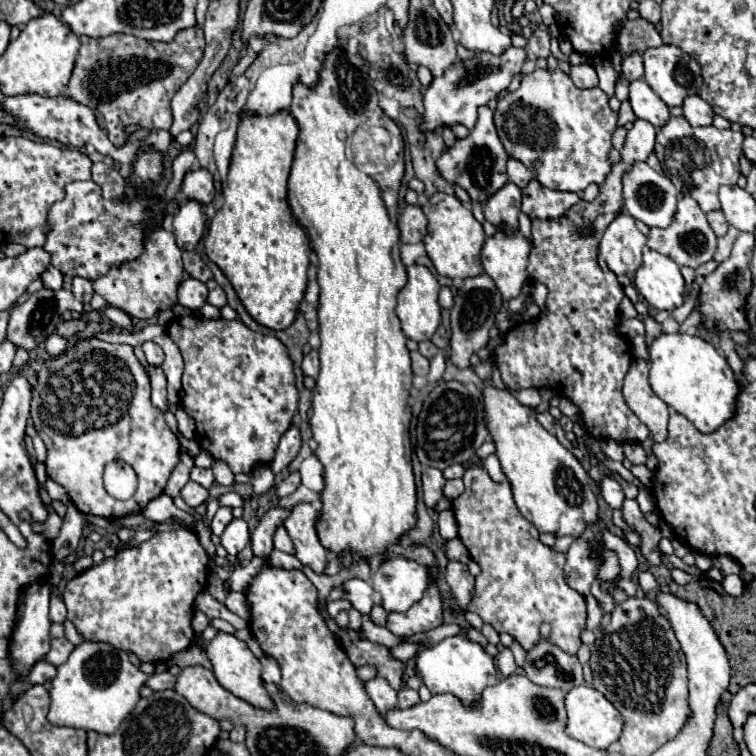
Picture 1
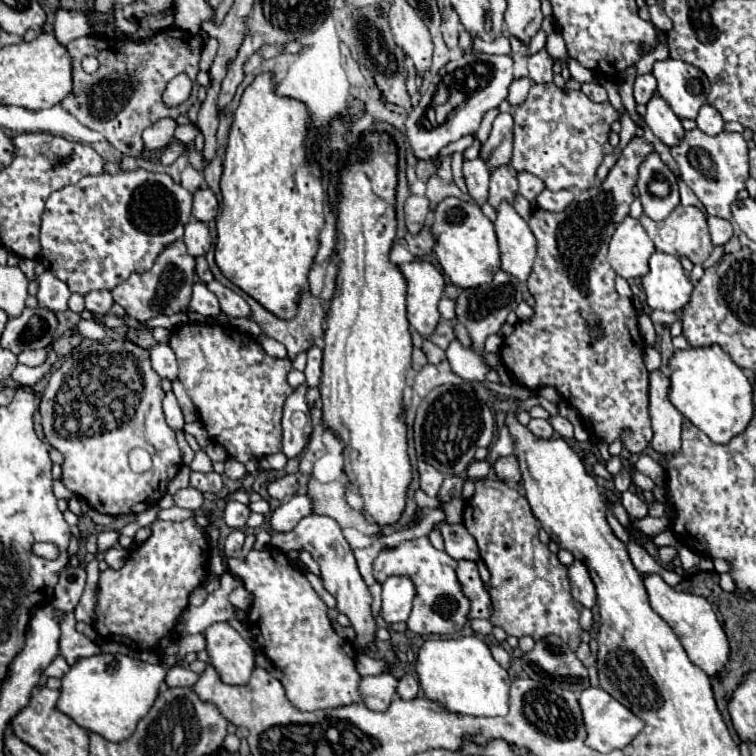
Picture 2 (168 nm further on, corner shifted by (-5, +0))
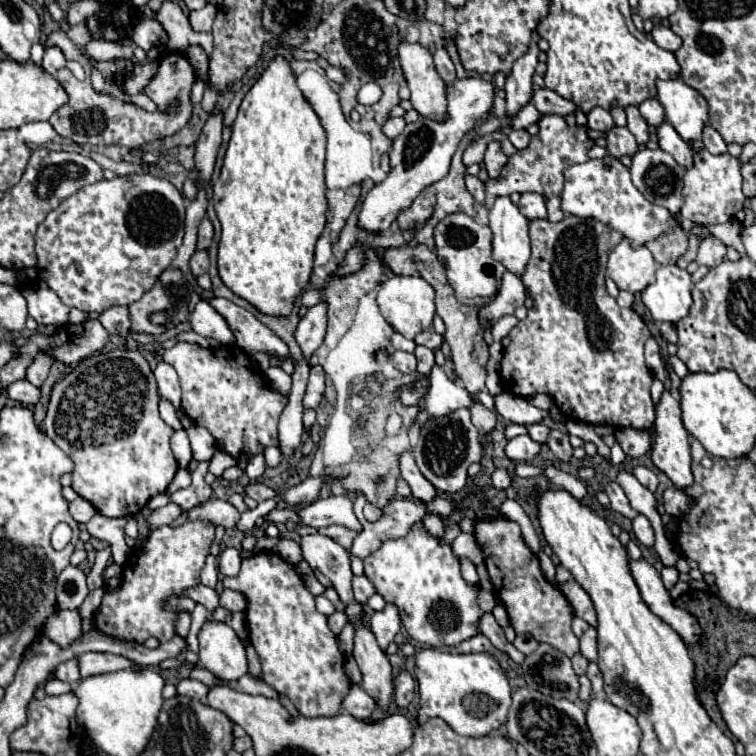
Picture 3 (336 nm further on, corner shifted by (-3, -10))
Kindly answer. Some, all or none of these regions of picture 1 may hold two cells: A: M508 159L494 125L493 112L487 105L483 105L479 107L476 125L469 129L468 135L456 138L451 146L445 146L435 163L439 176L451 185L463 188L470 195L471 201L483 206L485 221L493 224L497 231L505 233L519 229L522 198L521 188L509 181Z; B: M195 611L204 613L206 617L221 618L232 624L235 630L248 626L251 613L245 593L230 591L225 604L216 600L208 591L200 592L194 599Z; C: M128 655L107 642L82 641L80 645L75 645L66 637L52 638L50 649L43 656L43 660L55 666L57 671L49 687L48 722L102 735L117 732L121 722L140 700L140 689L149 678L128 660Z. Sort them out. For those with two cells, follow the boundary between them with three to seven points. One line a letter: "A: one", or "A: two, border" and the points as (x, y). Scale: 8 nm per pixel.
A: two, border (508, 180), (495, 192), (483, 206)
B: two, border (225, 604), (224, 606), (230, 612), (235, 613), (247, 622)
C: two, border (75, 645), (68, 657), (56, 667)

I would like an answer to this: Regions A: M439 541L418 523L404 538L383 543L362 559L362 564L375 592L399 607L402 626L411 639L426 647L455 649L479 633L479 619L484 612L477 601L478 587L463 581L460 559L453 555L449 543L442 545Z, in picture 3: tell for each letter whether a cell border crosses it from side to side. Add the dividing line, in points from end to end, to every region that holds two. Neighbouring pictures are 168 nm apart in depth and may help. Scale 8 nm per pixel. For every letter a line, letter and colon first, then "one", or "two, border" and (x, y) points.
A: one

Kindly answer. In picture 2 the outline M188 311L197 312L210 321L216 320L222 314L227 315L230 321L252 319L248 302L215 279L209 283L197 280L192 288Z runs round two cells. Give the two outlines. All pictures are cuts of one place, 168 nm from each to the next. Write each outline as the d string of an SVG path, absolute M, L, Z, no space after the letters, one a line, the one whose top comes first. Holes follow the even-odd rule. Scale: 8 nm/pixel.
M215 279L206 285L217 296L222 313L227 315L230 321L252 319L252 311L250 311L248 302L239 294Z
M200 280L193 285L188 311L197 312L210 321L216 320L223 314L217 296L207 288L206 283Z

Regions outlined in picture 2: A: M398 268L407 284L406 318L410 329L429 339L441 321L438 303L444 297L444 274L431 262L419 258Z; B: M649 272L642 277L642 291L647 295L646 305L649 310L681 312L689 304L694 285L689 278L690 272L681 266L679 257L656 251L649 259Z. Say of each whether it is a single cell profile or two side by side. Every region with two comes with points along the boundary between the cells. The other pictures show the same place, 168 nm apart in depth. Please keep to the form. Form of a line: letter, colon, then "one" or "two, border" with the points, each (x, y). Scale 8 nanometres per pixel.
A: one
B: one

